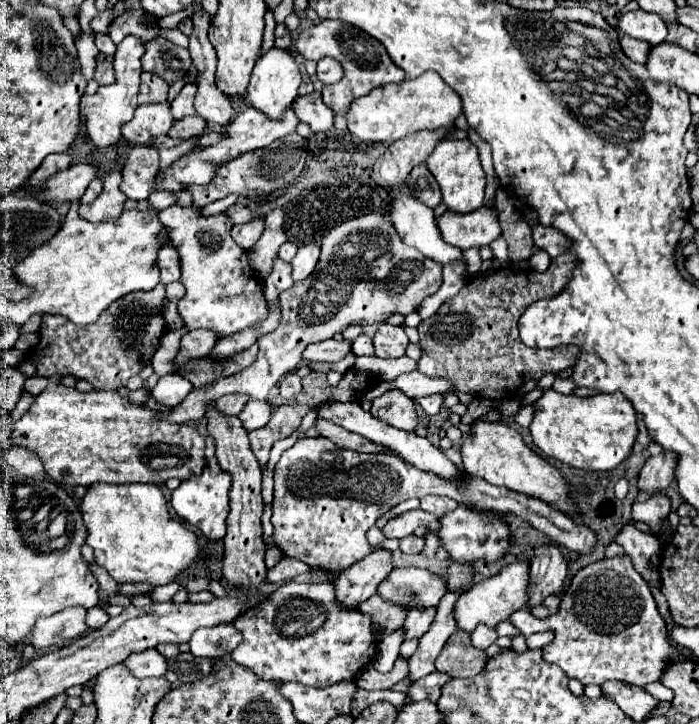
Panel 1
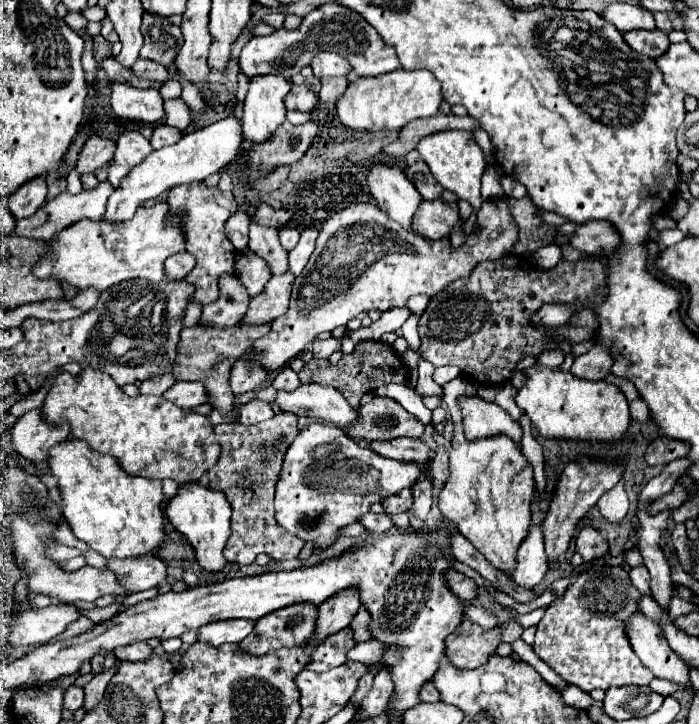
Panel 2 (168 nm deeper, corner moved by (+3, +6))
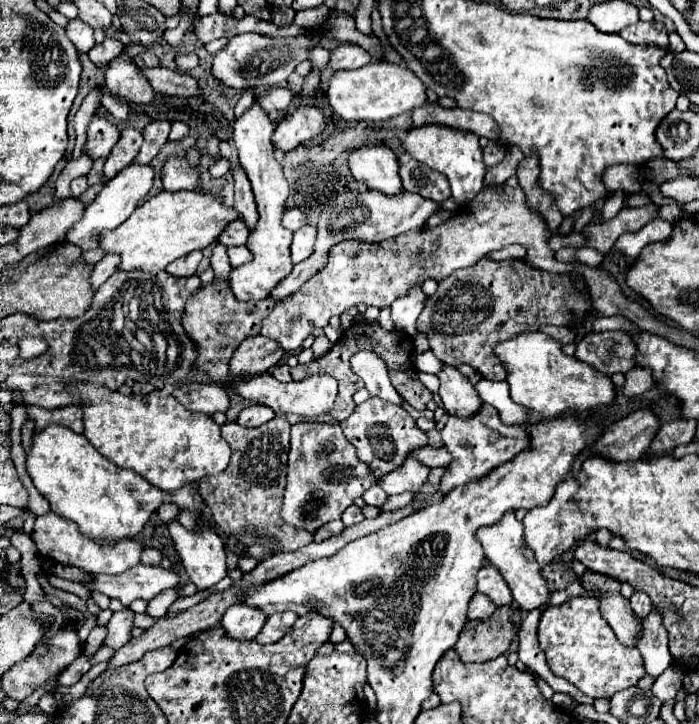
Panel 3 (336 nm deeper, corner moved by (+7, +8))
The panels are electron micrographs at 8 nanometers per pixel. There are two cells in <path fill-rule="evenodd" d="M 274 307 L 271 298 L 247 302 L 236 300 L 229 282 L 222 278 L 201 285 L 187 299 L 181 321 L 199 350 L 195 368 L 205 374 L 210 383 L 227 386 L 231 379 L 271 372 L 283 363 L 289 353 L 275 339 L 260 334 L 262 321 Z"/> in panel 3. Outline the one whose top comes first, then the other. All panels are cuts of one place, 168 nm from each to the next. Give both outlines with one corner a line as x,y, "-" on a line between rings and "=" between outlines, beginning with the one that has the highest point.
215,278
211,283
201,285
187,299
181,321
186,333
191,336
199,350
195,368
205,374
210,383
227,386
232,379
229,374
232,354
247,337
260,334
262,321
274,307
275,302
271,298
247,302
236,300
229,282
222,278
=
262,334
247,337
230,358
229,374
235,379
271,372
288,354
275,339

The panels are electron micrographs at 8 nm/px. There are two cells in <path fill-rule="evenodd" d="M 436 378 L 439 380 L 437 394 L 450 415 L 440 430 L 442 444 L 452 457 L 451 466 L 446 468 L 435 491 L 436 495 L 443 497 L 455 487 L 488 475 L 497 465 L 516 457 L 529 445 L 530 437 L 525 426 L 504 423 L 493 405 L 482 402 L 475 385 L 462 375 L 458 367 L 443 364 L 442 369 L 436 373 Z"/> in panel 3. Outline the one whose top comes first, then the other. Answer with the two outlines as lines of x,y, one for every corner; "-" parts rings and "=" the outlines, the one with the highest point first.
443,364
436,378
439,380
437,394
450,416
468,418
477,413
482,404
480,396
475,385
462,375
458,367
=
489,403
480,404
480,409
472,417
462,418
450,416
443,429
440,430
442,444
452,457
451,466
446,468
442,480
437,485
436,495
443,497
458,487
465,485
474,478
488,475
494,467
502,465
516,457
529,445
529,431
525,426
506,424
500,418
496,408

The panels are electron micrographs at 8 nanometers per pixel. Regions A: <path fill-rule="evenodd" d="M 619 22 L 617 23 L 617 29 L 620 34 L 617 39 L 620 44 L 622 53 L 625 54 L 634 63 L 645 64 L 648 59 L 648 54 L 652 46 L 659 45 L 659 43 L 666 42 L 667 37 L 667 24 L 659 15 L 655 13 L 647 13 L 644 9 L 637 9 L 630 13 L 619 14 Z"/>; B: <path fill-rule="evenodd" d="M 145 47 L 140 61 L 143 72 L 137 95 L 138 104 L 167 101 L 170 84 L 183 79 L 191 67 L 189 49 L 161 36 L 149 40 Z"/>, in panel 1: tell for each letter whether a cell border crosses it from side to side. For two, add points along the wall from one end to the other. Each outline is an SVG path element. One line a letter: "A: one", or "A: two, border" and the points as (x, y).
A: two, border (620, 34), (623, 33), (645, 40), (651, 46)
B: two, border (143, 72), (153, 72), (161, 76), (169, 84)

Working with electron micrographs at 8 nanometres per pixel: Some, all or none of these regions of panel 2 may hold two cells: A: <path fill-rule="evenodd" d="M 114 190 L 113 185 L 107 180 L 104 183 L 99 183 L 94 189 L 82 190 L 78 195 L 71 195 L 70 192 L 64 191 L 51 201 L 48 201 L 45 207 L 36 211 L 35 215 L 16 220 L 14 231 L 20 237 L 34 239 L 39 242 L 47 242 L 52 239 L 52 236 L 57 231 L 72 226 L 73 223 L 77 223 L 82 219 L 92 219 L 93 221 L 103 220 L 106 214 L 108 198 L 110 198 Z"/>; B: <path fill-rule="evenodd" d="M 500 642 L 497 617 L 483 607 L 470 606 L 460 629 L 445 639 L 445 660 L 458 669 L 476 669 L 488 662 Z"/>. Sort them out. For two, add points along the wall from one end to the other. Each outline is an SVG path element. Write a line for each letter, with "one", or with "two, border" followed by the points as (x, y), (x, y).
A: one
B: two, border (464, 617), (484, 630), (497, 627)

